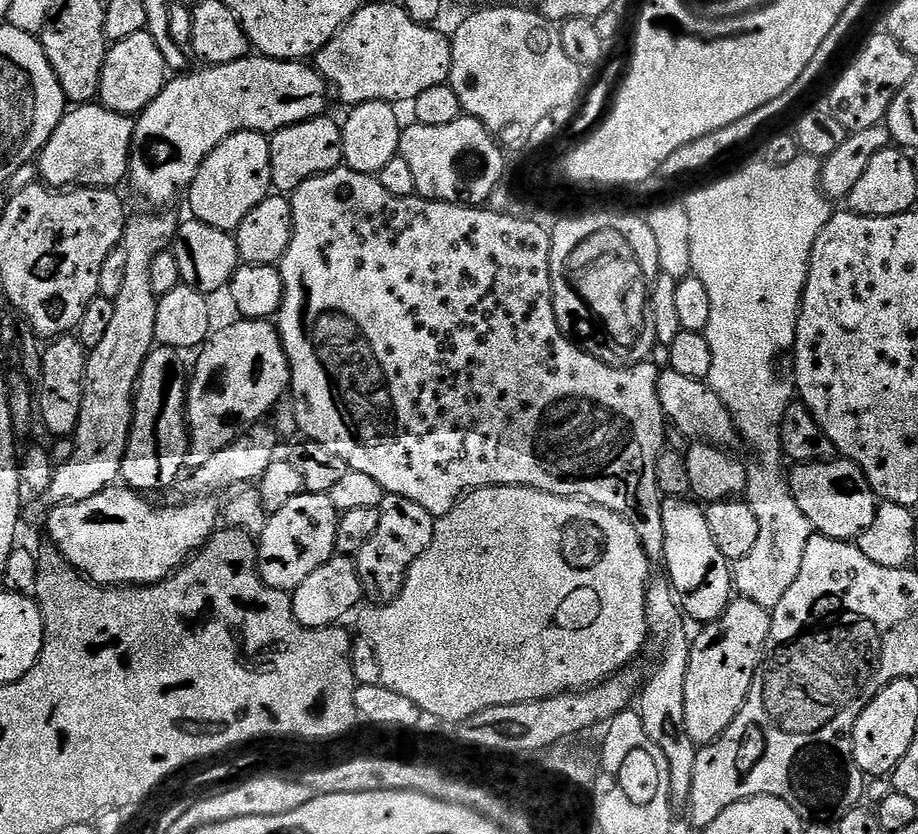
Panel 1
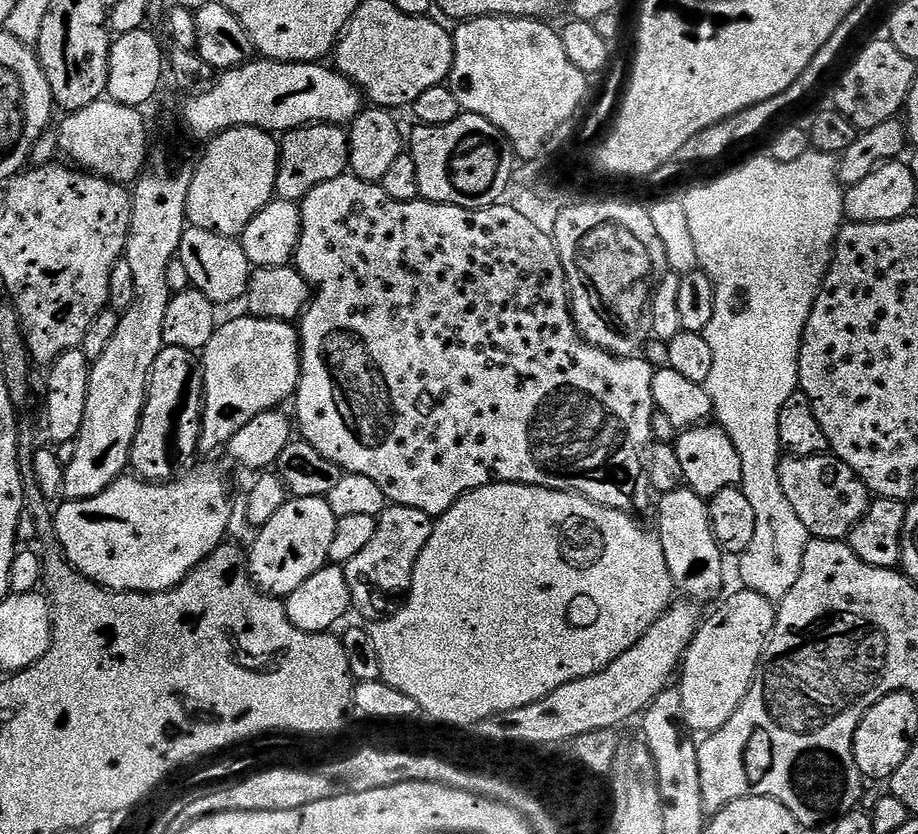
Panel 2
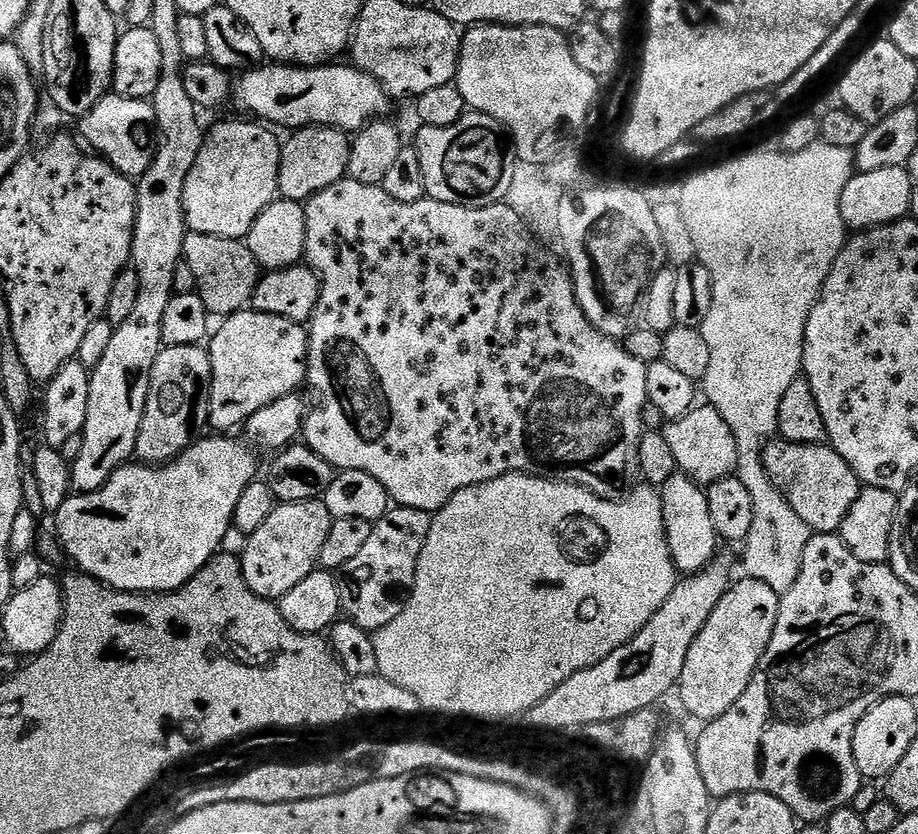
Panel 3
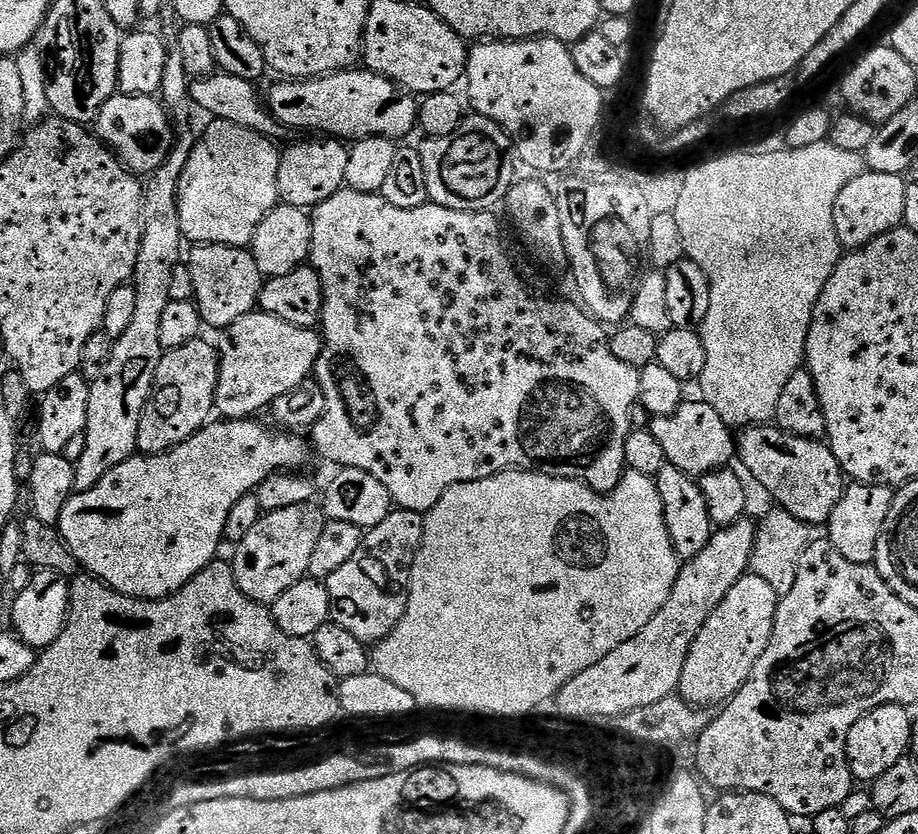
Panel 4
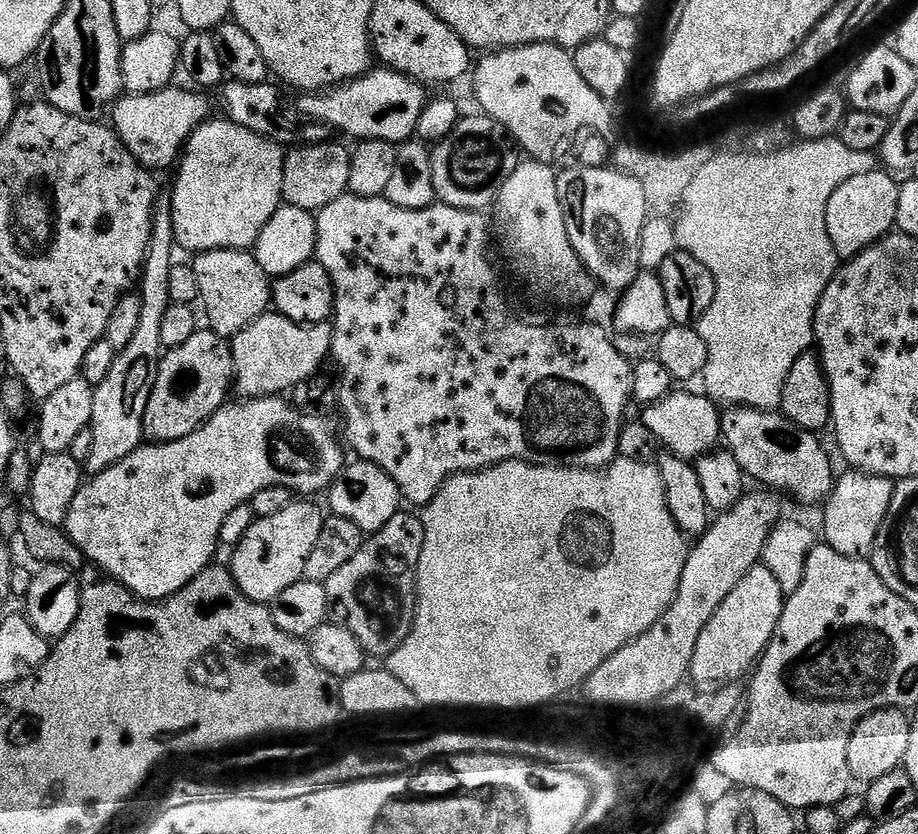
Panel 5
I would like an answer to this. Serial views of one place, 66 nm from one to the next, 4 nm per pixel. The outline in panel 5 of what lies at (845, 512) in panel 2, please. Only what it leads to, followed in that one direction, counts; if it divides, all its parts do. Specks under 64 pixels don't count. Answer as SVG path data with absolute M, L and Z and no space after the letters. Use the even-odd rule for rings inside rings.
M729 407L720 417L720 435L727 451L738 458L738 466L742 466L745 477L749 481L757 480L760 483L757 485L765 489L777 493L789 492L794 499L804 504L820 506L836 485L832 460L827 450L820 445L821 437L815 432L805 432L779 411Z

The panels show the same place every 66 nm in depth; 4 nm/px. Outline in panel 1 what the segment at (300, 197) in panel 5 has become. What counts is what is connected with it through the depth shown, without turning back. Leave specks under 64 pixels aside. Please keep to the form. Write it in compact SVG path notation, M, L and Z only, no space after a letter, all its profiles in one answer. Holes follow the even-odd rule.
M331 115L316 116L313 120L298 122L294 126L286 126L282 130L271 133L270 146L270 178L273 189L280 194L291 194L302 186L302 182L310 182L310 178L333 172L344 164L342 150L342 127L331 120Z

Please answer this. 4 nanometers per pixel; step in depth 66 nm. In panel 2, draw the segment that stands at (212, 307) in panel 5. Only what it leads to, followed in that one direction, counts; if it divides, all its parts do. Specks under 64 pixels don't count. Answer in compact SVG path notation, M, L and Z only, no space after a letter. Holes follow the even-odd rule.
M191 226L185 227L180 243L178 259L186 266L188 283L197 288L213 305L232 304L241 299L248 289L248 277L252 275L253 265L248 263L246 250L242 250L239 239L223 236L210 230Z

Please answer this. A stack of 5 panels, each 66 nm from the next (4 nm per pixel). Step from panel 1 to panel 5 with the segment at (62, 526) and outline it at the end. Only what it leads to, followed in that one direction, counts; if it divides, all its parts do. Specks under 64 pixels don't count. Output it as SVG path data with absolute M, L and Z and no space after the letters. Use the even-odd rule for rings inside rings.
M262 396L259 398L248 398L244 404L225 403L223 408L218 409L201 428L191 432L186 438L181 440L166 440L163 442L148 442L136 448L122 462L110 466L106 470L95 473L87 482L81 484L78 490L78 498L74 498L74 506L70 506L66 531L69 539L76 544L76 548L82 552L85 561L97 564L101 568L101 573L107 574L117 584L128 588L142 600L167 600L182 586L190 583L196 575L204 568L213 563L216 545L220 543L220 531L222 522L230 515L230 510L234 510L240 504L252 501L254 494L266 490L270 486L282 486L288 488L293 494L302 495L304 498L312 498L315 492L323 493L331 488L334 481L338 479L340 473L346 467L344 460L345 445L342 443L341 433L324 416L315 416L315 411L305 410L296 407L295 404L280 396Z

